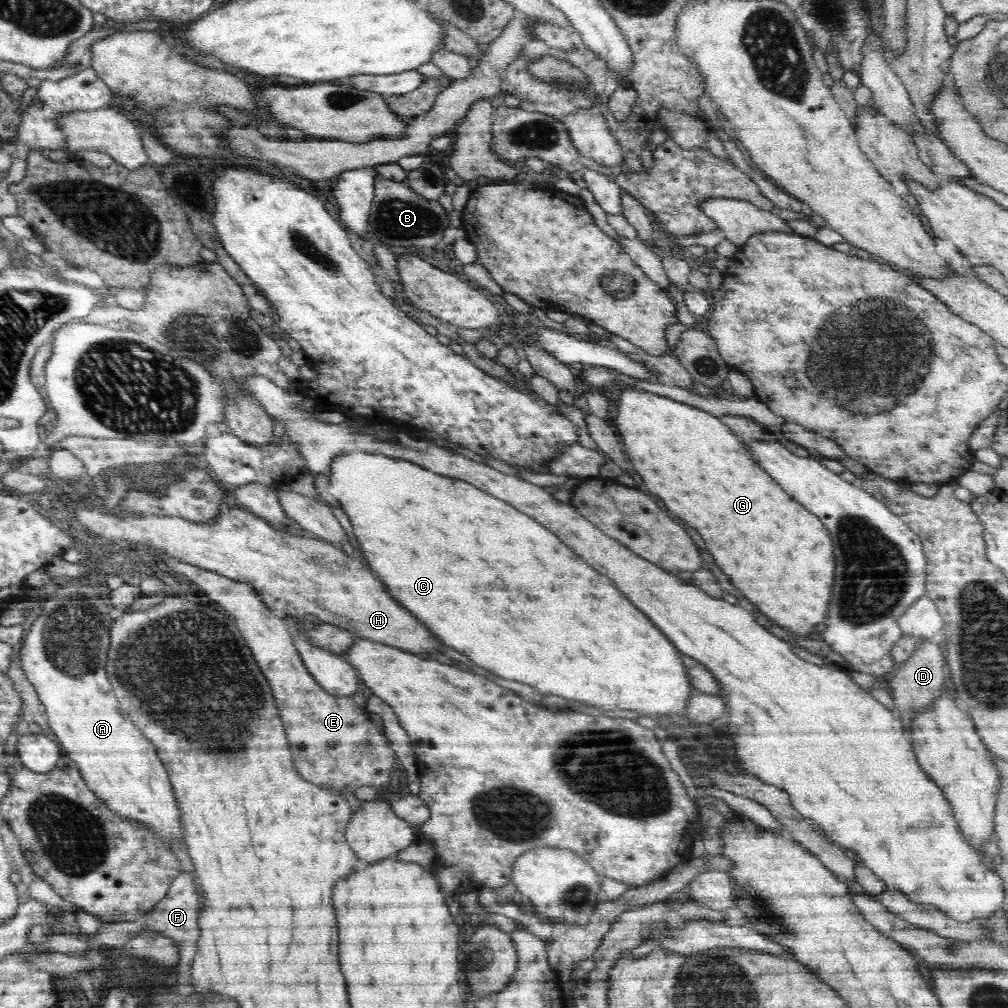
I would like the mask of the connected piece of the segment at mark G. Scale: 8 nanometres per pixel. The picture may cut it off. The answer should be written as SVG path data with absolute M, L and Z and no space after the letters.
M622 390L617 402L616 428L622 436L632 468L646 482L647 490L664 500L668 513L686 520L700 532L716 564L732 580L732 584L754 602L762 614L790 632L806 636L814 624L824 622L832 582L834 554L832 542L822 522L810 514L756 464L739 435L718 417L671 398L642 390Z

